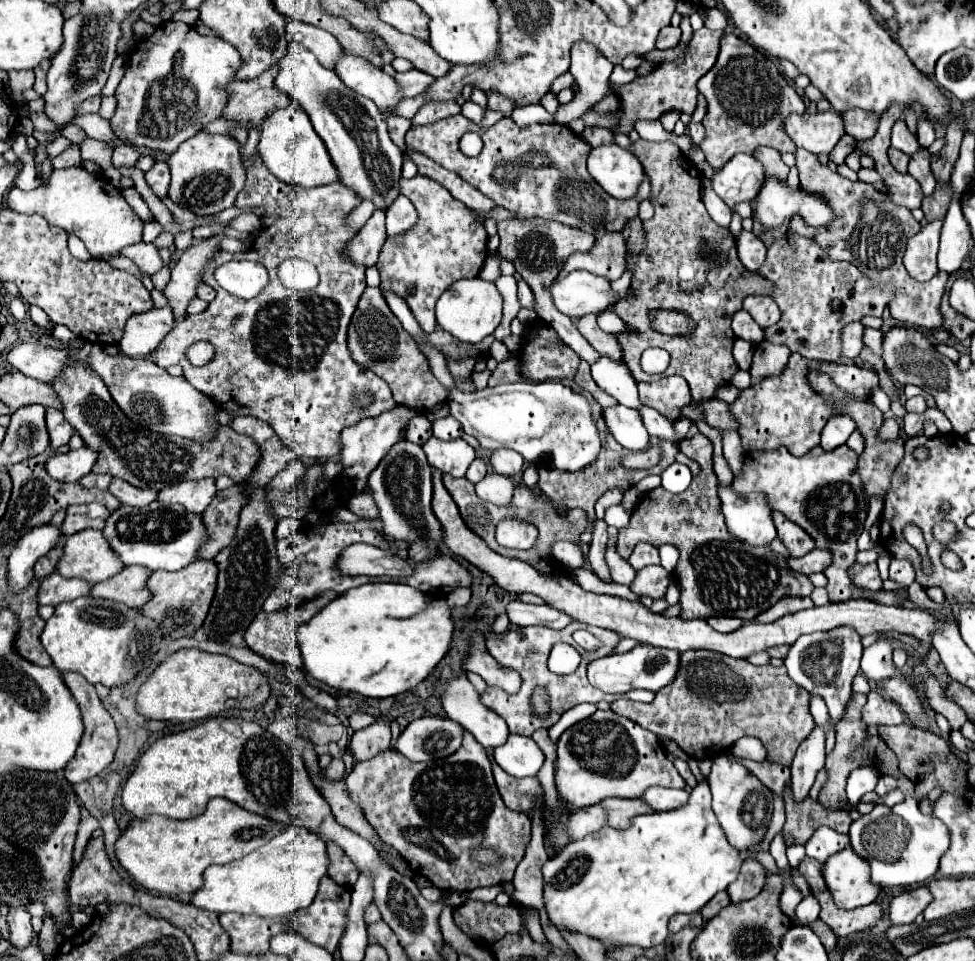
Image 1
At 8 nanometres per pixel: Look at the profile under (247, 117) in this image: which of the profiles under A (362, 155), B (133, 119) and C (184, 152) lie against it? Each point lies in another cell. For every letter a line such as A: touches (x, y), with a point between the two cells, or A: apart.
A: touches (277, 87)
B: touches (226, 95)
C: touches (235, 140)

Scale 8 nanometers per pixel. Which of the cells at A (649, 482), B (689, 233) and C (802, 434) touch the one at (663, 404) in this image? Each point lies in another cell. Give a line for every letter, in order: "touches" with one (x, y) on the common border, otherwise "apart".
A: apart
B: touches (673, 375)
C: apart

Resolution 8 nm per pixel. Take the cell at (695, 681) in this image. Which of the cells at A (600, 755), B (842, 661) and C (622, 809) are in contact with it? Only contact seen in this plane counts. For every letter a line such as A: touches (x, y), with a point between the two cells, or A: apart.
A: touches (635, 722)
B: touches (794, 682)
C: apart

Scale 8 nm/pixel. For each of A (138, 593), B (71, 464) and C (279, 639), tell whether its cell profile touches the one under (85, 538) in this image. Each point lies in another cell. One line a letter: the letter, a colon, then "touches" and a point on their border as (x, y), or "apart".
A: touches (109, 577)
B: apart
C: apart

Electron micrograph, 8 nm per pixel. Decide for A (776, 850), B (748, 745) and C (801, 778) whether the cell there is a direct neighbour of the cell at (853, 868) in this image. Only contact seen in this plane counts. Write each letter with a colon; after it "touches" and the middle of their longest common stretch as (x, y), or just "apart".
A: apart
B: apart
C: apart

